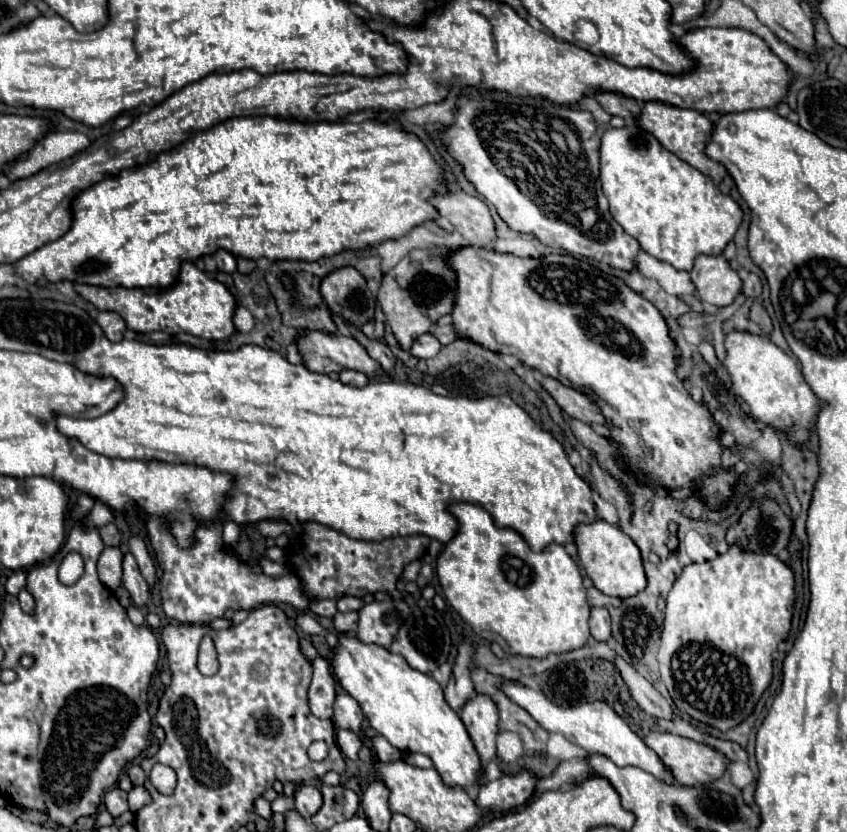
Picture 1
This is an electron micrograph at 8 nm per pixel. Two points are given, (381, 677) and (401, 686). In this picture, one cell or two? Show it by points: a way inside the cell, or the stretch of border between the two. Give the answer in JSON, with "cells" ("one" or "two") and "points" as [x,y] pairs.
{"cells":"one","points":[[395,677]]}

